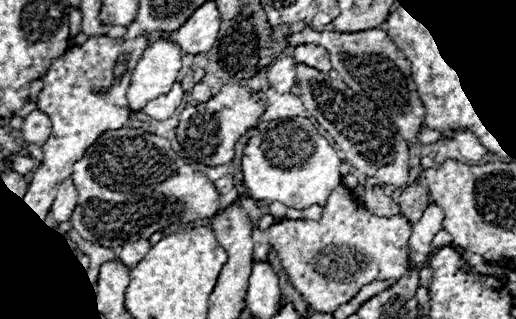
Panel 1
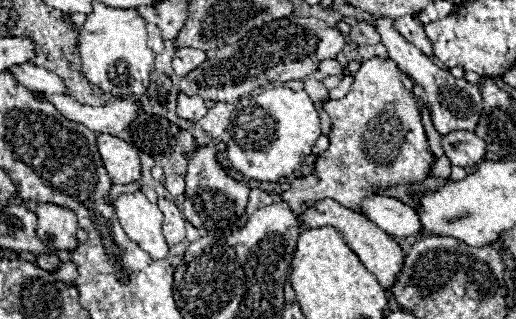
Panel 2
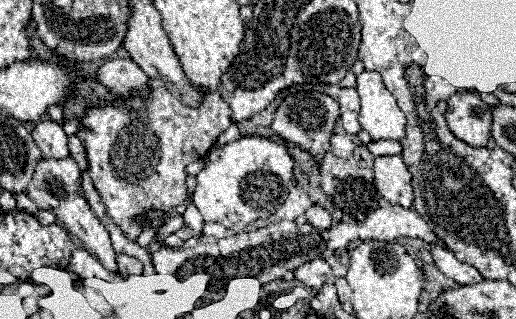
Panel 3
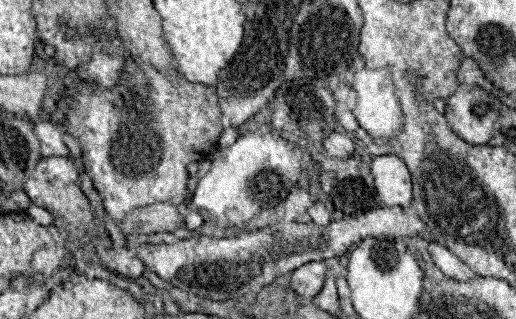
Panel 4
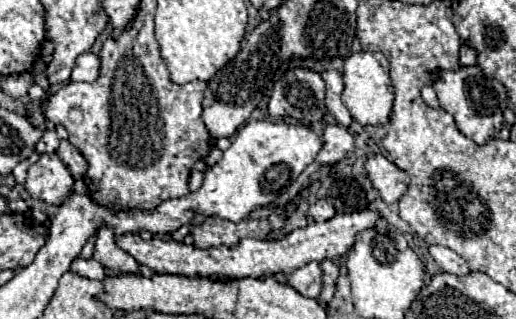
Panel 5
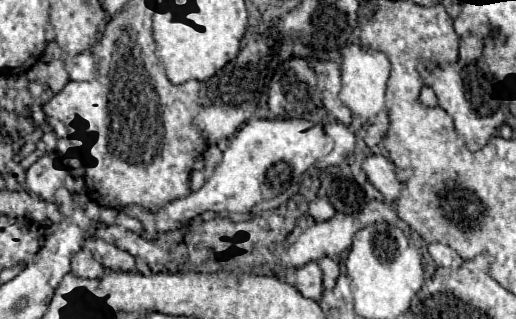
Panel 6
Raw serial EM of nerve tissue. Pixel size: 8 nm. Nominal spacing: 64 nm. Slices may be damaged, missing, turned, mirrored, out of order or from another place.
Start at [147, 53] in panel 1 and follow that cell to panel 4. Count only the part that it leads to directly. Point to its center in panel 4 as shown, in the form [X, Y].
[379, 112]

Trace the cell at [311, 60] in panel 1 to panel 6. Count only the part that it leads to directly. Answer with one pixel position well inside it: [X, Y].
[309, 280]

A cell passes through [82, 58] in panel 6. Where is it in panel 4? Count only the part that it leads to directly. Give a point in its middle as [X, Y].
[105, 71]

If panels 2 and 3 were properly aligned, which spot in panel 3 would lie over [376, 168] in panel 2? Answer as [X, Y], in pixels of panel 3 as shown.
[143, 134]

